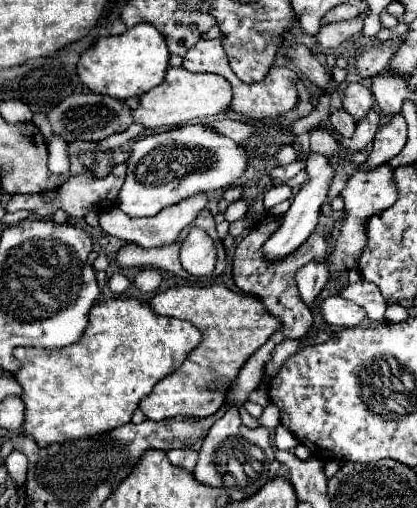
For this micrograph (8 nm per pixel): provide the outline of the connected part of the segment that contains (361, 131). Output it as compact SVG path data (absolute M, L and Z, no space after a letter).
M371 109L363 119L357 121L357 127L355 127L353 137L349 137L349 139L347 137L341 137L333 129L327 129L327 133L331 133L343 147L353 149L353 151L361 151L361 149L365 149L373 141L377 129L379 129L379 113Z

